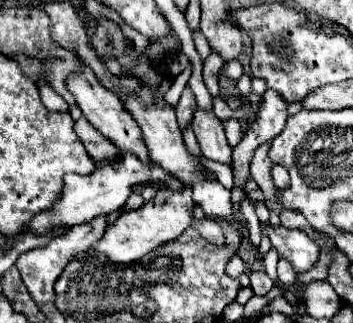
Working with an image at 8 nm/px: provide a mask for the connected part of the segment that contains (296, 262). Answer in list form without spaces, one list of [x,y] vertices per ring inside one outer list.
[[[261,222],[261,232],[267,234],[271,248],[275,248],[279,258],[287,260],[295,272],[311,270],[319,258],[317,244],[301,230],[289,230],[285,226],[273,228],[269,222]]]

